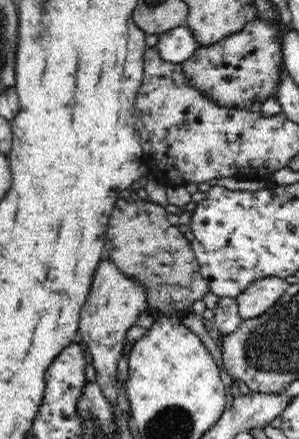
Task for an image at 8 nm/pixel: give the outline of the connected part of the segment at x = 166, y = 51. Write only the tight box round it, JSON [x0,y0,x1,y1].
[156,25,199,64]

